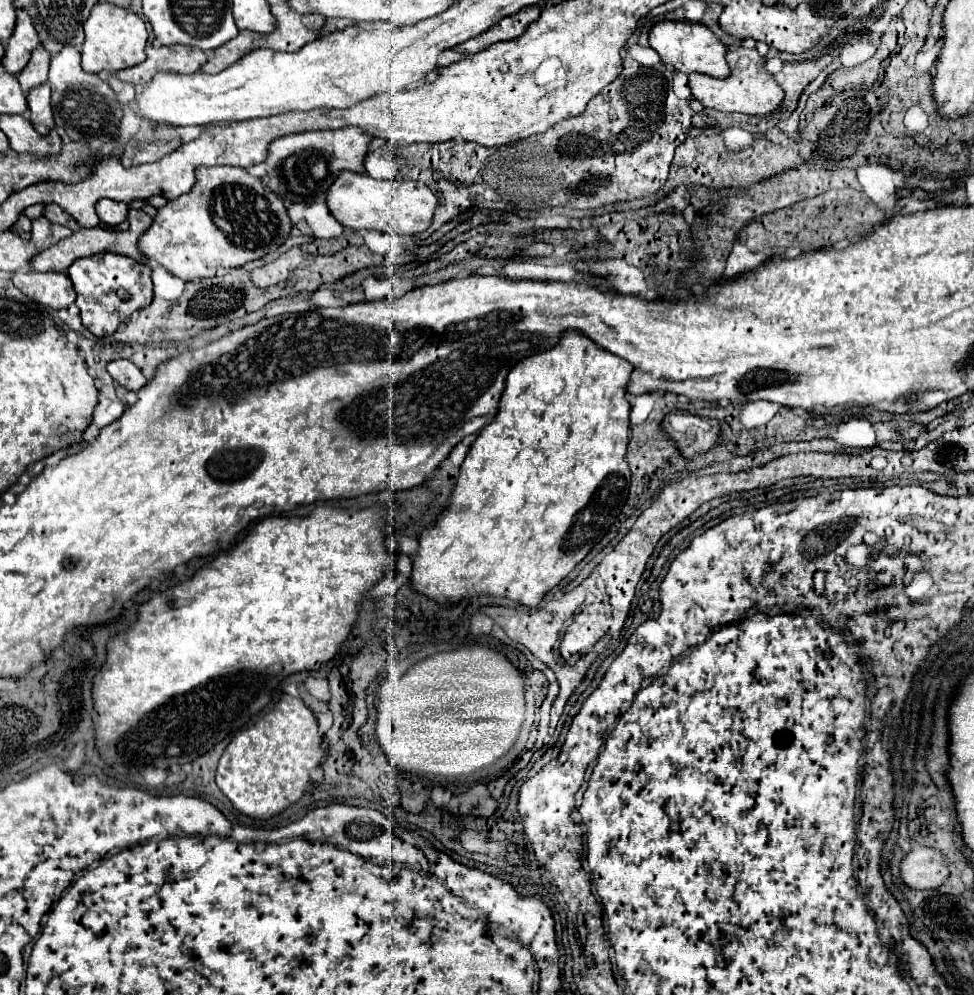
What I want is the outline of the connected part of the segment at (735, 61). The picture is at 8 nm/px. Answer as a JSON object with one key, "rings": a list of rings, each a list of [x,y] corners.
{"rings":[[[736,48],[726,54],[726,62],[730,66],[730,76],[724,80],[716,80],[706,74],[690,74],[688,76],[688,86],[692,92],[692,98],[702,102],[706,108],[720,110],[720,112],[740,112],[740,114],[750,114],[750,116],[764,116],[774,112],[782,100],[784,92],[774,80],[772,74],[766,72],[766,62],[758,54],[756,48]]]}

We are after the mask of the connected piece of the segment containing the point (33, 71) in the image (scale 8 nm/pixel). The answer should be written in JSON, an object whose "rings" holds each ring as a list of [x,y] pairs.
{"rings":[[[36,48],[26,68],[18,74],[18,82],[22,90],[30,92],[32,88],[44,84],[48,80],[48,66],[50,66],[50,54],[44,48]]]}

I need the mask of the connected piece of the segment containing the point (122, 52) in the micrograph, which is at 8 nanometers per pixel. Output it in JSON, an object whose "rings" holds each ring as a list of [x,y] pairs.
{"rings":[[[98,2],[90,12],[90,18],[84,22],[84,32],[86,32],[86,40],[82,44],[82,68],[86,72],[94,72],[94,74],[102,70],[118,72],[122,68],[136,66],[146,58],[144,54],[148,40],[146,24],[132,10],[120,8],[110,2]]]}

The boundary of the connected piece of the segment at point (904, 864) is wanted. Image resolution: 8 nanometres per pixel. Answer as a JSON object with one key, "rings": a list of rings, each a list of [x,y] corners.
{"rings":[[[912,846],[912,850],[900,862],[900,878],[908,888],[932,890],[948,878],[948,864],[942,854],[932,848]]]}

